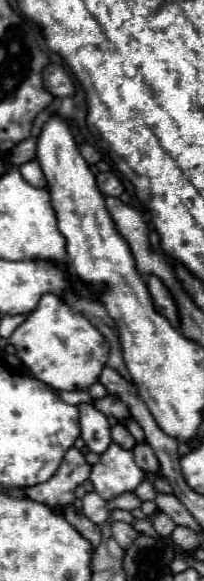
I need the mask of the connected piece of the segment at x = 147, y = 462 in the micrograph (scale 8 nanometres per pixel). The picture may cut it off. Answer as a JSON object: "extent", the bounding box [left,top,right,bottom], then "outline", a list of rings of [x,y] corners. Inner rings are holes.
{"extent":[133,441,161,475],"outline":[[[143,441],[143,443],[137,443],[137,445],[133,447],[133,455],[135,455],[135,461],[137,461],[137,465],[139,465],[143,471],[161,475],[161,471],[159,471],[159,461],[157,461],[157,455],[153,453],[153,449],[149,447],[149,443],[147,443],[147,441]]]}

